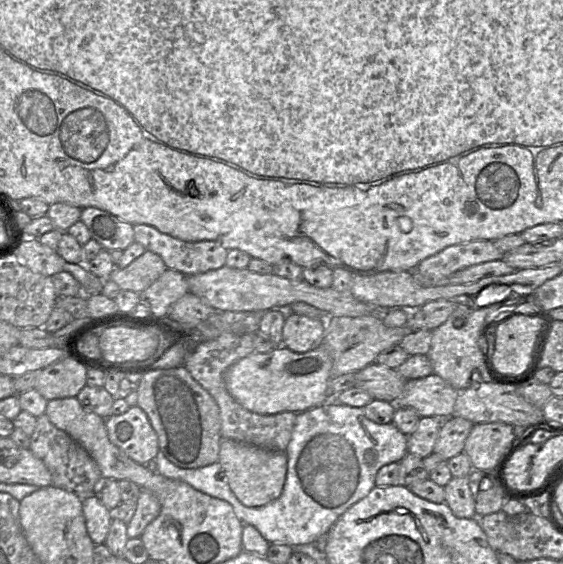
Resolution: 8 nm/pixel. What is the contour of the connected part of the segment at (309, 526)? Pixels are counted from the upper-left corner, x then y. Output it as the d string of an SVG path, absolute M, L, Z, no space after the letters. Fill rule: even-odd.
M333 400L314 407L311 410L296 414L296 421L291 440L287 446L287 474L281 495L274 501L259 507L243 505L230 489L222 474L220 463L193 469L183 469L170 462L159 451L156 455L156 464L159 474L183 481L194 489L228 502L235 515L243 524L254 526L270 544L286 544L289 546L316 543L338 520L338 518L353 504L366 497L376 486L377 472L385 465L399 463L408 453L408 436L403 434L392 422L377 424L369 420L364 414L364 407L352 407Z

